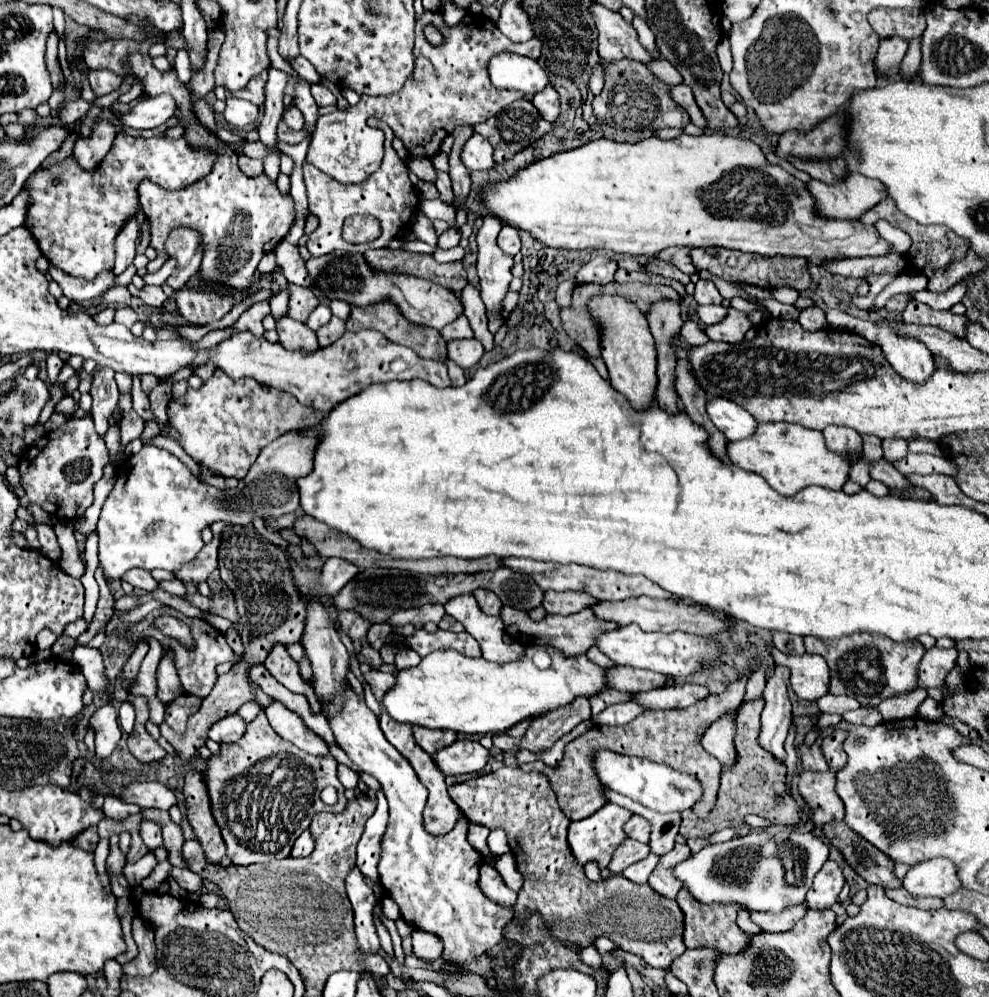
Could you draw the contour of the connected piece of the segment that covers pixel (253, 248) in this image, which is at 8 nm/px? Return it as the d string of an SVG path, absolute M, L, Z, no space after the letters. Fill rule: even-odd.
M142 52L128 54L124 60L124 68L128 74L134 74L134 78L144 84L144 90L149 96L161 93L174 96L174 100L178 100L182 122L186 124L184 139L191 146L210 147L217 153L212 172L188 188L170 192L158 188L158 184L140 184L140 206L150 224L150 246L162 252L170 228L194 226L202 232L204 238L204 260L200 276L206 278L206 282L222 282L232 288L246 290L254 280L260 258L266 252L272 252L294 224L294 200L290 196L282 196L276 184L270 184L264 174L248 178L240 172L238 156L234 151L212 132L208 133L190 110L190 94L186 86L178 80L176 70L160 72L152 64L152 58Z

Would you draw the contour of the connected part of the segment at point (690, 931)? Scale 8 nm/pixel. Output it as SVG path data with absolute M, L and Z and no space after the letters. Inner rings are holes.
M682 888L678 892L676 902L680 904L680 908L686 916L686 920L684 920L684 944L686 944L686 948L714 946L724 954L738 954L744 950L744 946L748 946L750 938L736 924L736 914L738 914L736 904L702 904L688 892L688 888Z

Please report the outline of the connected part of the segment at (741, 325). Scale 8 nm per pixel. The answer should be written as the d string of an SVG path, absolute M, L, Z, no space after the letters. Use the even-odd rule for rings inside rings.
M730 308L728 316L712 326L706 326L704 332L712 342L728 342L728 344L738 344L744 340L744 334L752 328L744 312L738 312Z

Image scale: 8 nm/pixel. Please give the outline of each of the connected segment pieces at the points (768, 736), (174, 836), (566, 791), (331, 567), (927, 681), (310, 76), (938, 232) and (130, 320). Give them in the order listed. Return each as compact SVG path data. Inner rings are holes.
M776 666L764 690L766 706L762 712L762 732L760 732L762 748L778 756L778 760L782 762L786 760L784 740L792 724L792 706L786 694L786 684L788 684L788 668Z
M144 810L142 816L146 816L148 820L154 820L160 828L162 828L162 840L164 840L164 848L168 852L168 860L172 866L178 868L186 868L186 860L182 856L182 830L178 824L174 824L168 816L168 812L158 812L158 810Z
M742 676L740 680L732 682L722 694L710 694L706 700L700 700L698 704L688 706L684 710L646 710L644 714L640 714L638 718L634 718L632 722L624 726L600 726L600 724L592 726L588 732L584 732L582 736L578 736L564 748L564 758L560 766L550 768L544 762L530 762L530 764L520 764L520 770L544 772L544 776L548 776L558 796L558 804L562 812L570 820L582 820L598 812L604 804L608 804L608 798L602 792L604 784L600 782L594 770L596 752L610 750L624 756L638 756L638 758L660 762L674 770L698 776L698 780L702 780L702 786L704 786L704 798L702 798L702 804L696 804L694 812L698 812L698 816L706 816L706 812L710 812L710 808L714 806L714 796L718 794L718 780L720 780L722 764L714 756L704 752L704 748L698 746L698 740L706 732L706 728L710 728L720 716L736 710L742 704L746 682L748 682L748 676Z
M328 558L322 574L320 574L320 586L330 592L336 594L342 590L342 586L348 584L348 580L352 580L360 570L354 568L354 564L342 560L342 558Z
M930 648L926 650L920 666L918 666L918 688L942 688L946 674L956 666L958 652L956 648Z
M299 55L290 62L292 68L298 73L300 77L306 80L309 84L314 84L320 81L321 76L316 72L315 68L304 58Z
M890 198L882 200L880 204L876 204L876 206L874 206L870 212L866 212L860 220L862 220L864 224L876 224L876 220L880 220L880 218L888 220L890 224L894 224L894 226L900 228L900 230L904 230L904 232L912 238L912 246L910 246L910 252L908 252L908 256L906 256L906 258L910 260L910 268L912 268L912 270L924 270L924 268L936 270L936 268L944 268L946 264L950 264L950 262L954 262L954 260L962 260L962 254L966 254L966 248L968 248L968 240L966 240L966 238L960 238L958 234L954 234L954 232L952 232L950 228L946 228L944 224L922 226L922 224L914 222L912 218L904 216L904 214L896 208L894 200L890 200Z
M118 308L116 310L116 316L114 316L114 322L118 322L118 324L126 324L128 328L134 324L138 320L138 316L136 316L136 312L132 310L132 308Z

